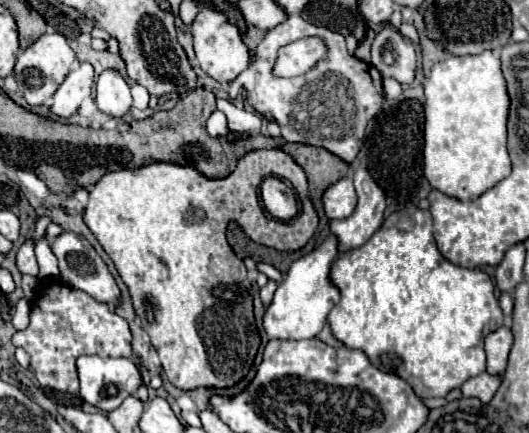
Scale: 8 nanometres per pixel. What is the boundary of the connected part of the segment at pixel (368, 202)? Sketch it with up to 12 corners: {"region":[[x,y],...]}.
{"region":[[354,171],[356,211],[330,223],[340,251],[366,243],[384,219],[386,193]]}

